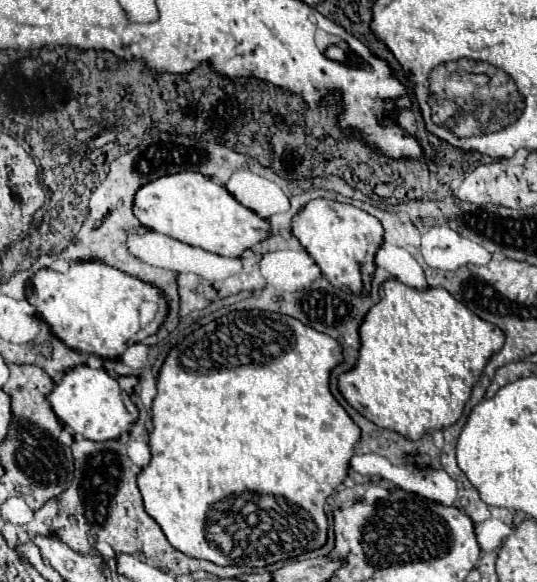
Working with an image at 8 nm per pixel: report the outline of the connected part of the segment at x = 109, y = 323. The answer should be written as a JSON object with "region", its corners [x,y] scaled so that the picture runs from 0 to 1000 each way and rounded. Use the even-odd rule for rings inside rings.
{"region":[[[145,450],[123,467],[101,467],[93,460],[63,467],[48,495],[48,515],[67,529],[71,546],[89,557],[93,574],[119,595],[205,619],[291,570],[309,543],[309,519],[287,491],[186,450]],[[276,515],[298,526],[298,546],[283,557],[283,567],[261,560],[261,522]]]}

